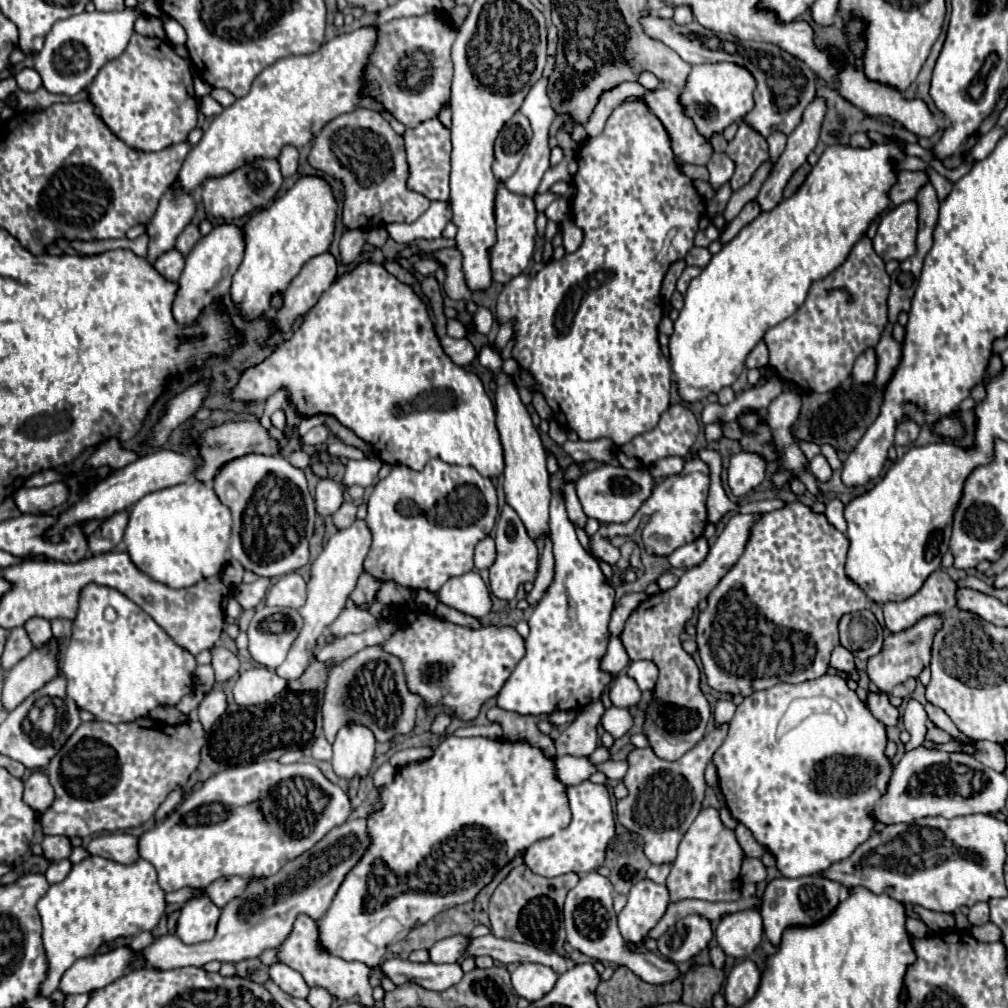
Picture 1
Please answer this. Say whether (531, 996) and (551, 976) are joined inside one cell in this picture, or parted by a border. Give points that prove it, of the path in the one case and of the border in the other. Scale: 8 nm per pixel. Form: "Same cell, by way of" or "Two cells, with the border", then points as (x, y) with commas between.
Same cell, by way of (537, 983)

